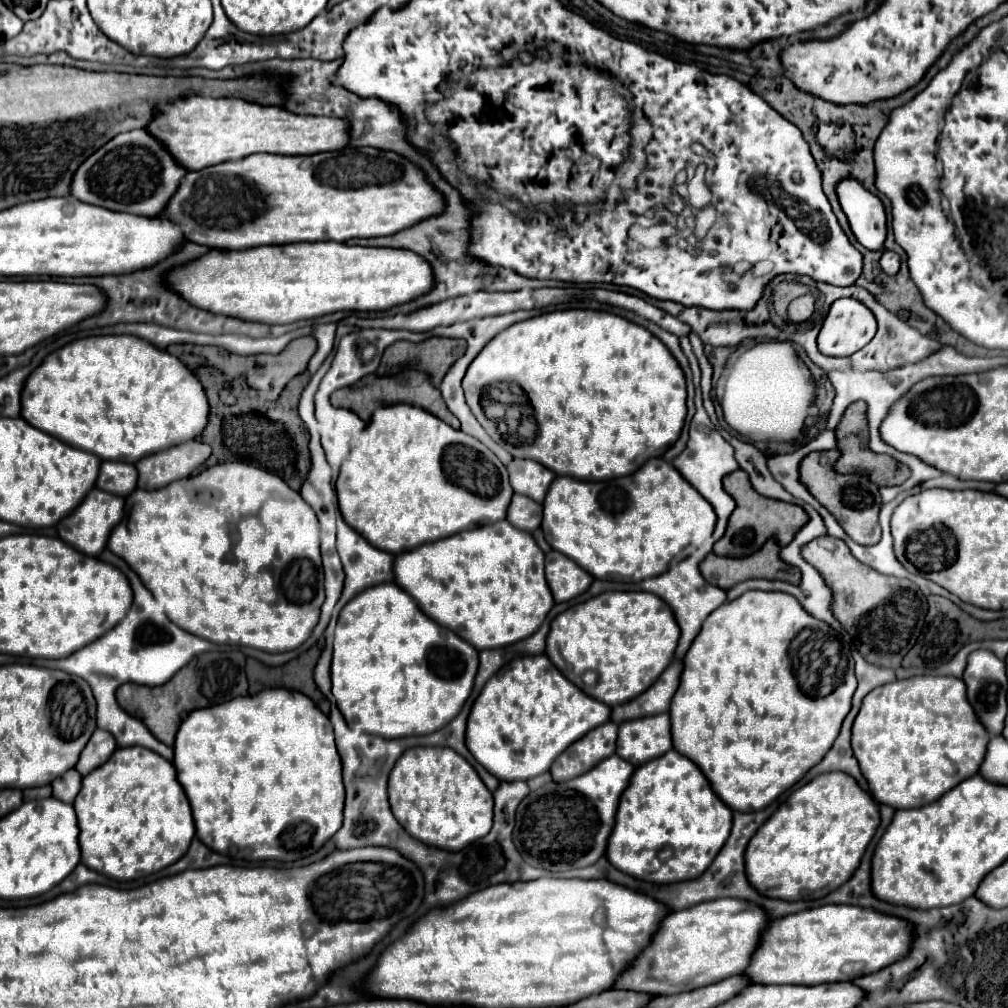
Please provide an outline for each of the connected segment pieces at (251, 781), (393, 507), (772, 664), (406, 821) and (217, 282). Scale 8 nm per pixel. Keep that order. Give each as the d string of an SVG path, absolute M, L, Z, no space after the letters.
M265 689L257 693L255 697L235 697L227 703L205 707L189 713L189 717L181 723L175 739L175 759L173 765L177 769L177 779L183 785L187 799L191 803L197 837L211 849L219 853L237 853L243 851L251 855L255 861L263 859L275 859L275 861L295 861L303 855L311 855L311 851L317 851L329 837L337 833L337 829L343 823L343 803L345 803L345 787L343 787L343 765L341 757L335 749L333 729L331 721L319 711L319 707L303 693L291 691L291 689Z
M407 403L379 407L373 413L369 425L357 439L357 445L341 465L335 487L345 521L371 541L371 545L393 555L477 525L501 521L507 517L507 507L513 497L507 467L491 449L475 437L455 431L425 409Z
M747 591L741 597L737 597L735 601L727 601L719 609L715 609L715 613L711 613L711 617L707 617L707 621L703 621L703 629L699 631L699 637L695 637L691 649L685 653L681 683L679 683L677 693L671 699L671 709L669 709L673 747L681 755L685 755L693 763L697 763L697 767L705 773L705 777L709 779L711 787L721 797L721 801L727 807L731 807L733 811L743 811L743 813L759 811L759 809L767 807L769 803L773 803L783 791L793 787L811 767L815 767L823 759L823 753L827 753L827 749L831 749L835 737L839 735L841 723L847 717L849 709L851 709L851 697L853 697L855 687L857 687L855 669L853 669L855 665L853 665L853 661L849 661L851 647L845 645L837 637L837 633L831 629L831 625L827 625L823 629L813 629L819 623L823 623L823 621L811 617L803 609L803 605L799 605L799 601L795 601L795 597L791 597L789 593L781 593L781 591Z
M451 747L407 749L389 773L389 805L411 837L447 851L459 851L485 837L493 823L491 791Z
M315 241L273 247L265 245L247 251L211 249L205 257L199 257L169 273L167 283L171 289L181 293L181 297L187 297L189 303L211 313L267 325L285 325L301 319L323 317L335 311L387 311L407 301L415 301L415 297L423 297L423 293L431 289L431 265L427 265L423 257L415 257L415 253L403 253L403 249L351 247L335 241Z

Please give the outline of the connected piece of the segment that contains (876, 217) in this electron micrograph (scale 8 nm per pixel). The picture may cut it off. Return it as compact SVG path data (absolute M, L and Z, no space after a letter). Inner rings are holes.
M855 179L841 181L837 185L837 195L857 241L871 251L883 249L887 219L881 201L873 193L863 189Z

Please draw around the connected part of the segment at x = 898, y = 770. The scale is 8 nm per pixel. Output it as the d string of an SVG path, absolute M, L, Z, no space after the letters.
M915 675L881 685L863 699L861 711L853 723L851 745L869 789L879 803L895 809L921 807L937 801L943 793L979 771L991 735L983 731L983 725L979 725L979 717L975 717L975 709L971 709L965 689L967 687L963 685L963 679Z

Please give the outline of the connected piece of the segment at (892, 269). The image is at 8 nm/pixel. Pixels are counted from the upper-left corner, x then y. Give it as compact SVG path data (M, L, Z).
M885 251L879 263L881 263L881 267L883 267L883 271L885 271L887 275L897 275L897 271L899 271L899 255L897 255L897 253Z

